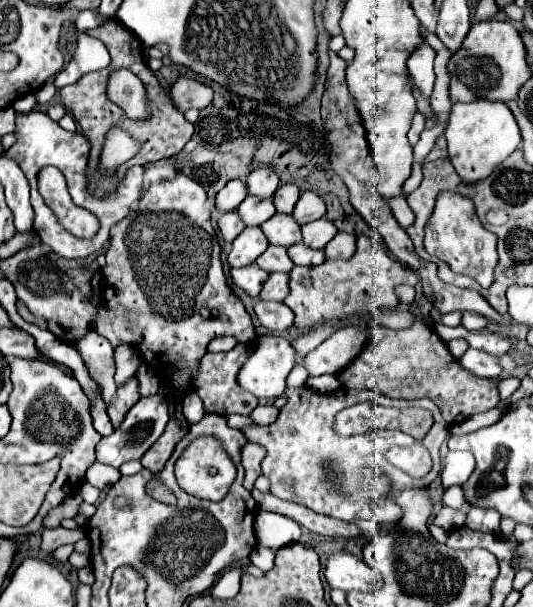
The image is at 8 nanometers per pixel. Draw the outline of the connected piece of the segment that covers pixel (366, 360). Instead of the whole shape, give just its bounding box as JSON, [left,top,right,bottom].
[338,321,500,425]

